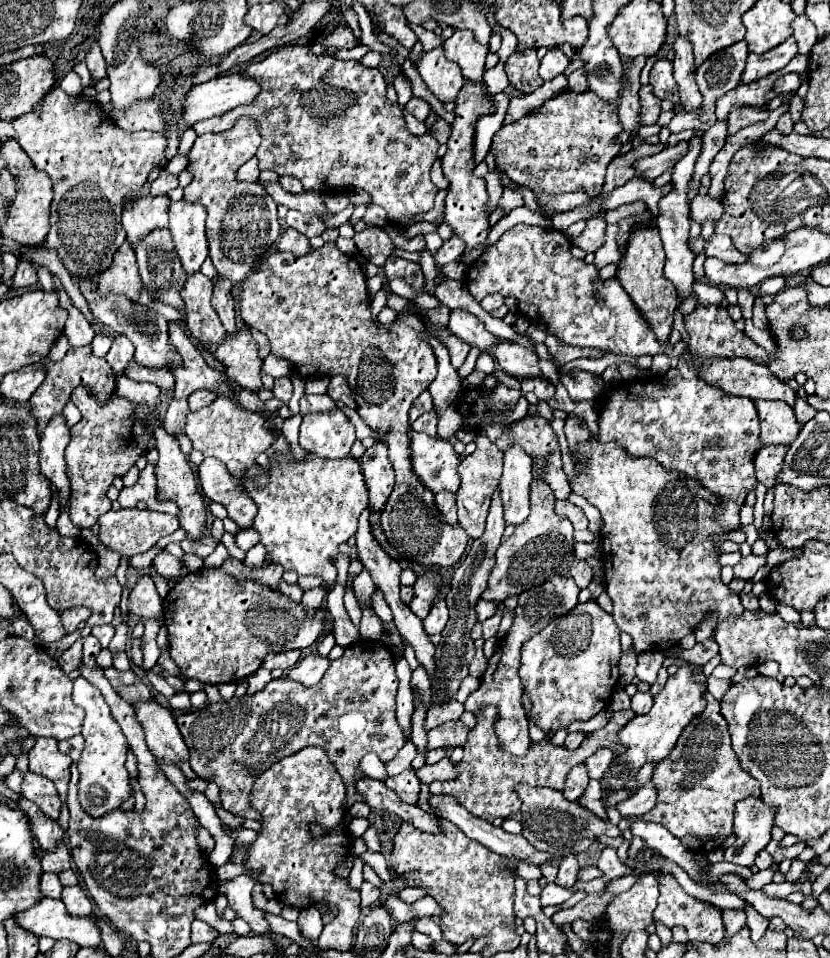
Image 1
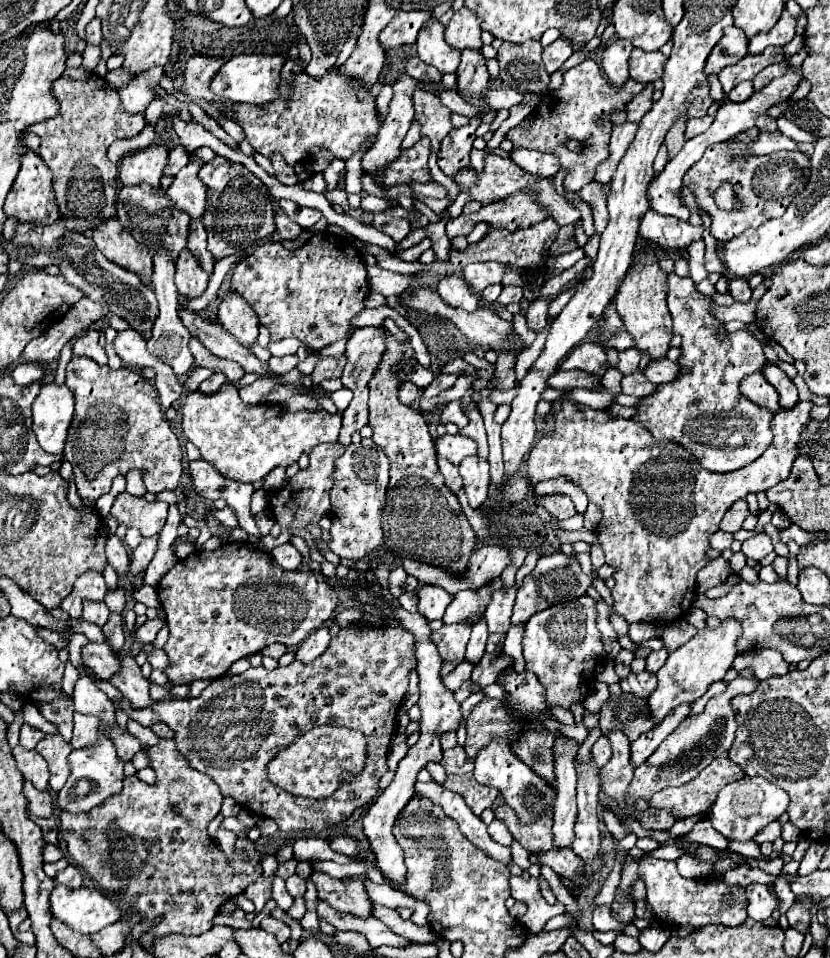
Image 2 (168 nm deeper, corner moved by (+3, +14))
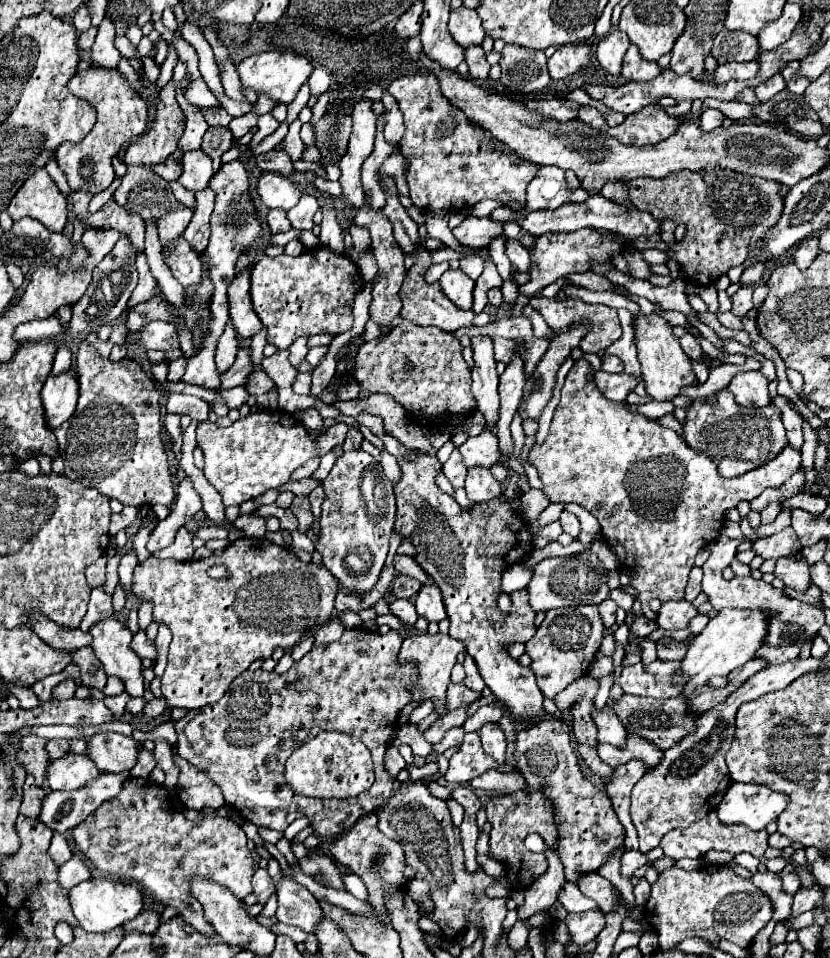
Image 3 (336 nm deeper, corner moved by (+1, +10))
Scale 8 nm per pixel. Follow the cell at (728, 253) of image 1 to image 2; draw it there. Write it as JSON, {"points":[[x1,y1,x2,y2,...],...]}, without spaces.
{"points":[[648,210,640,220,640,238,652,242,660,248,682,248,694,240,702,240,702,226,692,226,690,222,656,214,656,210]]}

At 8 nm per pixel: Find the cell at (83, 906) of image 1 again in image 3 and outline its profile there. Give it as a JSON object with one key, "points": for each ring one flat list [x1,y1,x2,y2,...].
{"points":[[74,856,72,860,68,860,64,866,60,866,60,876,58,876,58,882,62,888,74,888,76,884,88,880,92,874,88,870,88,866,78,858]]}

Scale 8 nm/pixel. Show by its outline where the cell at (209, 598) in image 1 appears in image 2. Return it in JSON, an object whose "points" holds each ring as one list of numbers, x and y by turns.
{"points":[[226,542,214,552,192,552,160,580,158,598,170,628,170,638,164,644,170,664,164,674,174,686,222,678,236,660,274,642,296,646,330,620,338,604,326,576,284,570,266,550,254,548,250,542]]}

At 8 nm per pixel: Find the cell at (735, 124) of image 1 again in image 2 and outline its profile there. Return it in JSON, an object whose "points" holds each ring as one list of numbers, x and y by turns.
{"points":[[740,82,738,86,732,88,732,92,727,97,730,102,742,102,742,100,748,100,752,94,754,94,752,84,750,82]]}

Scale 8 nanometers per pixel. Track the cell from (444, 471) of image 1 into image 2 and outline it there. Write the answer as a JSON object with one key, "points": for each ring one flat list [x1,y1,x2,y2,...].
{"points":[[446,434,446,436,442,436,442,438,438,438,436,440,436,452,438,452,438,456,442,456,442,458,448,458,452,464,460,464,466,456,472,456,472,454,476,454,476,442,472,440,472,438,468,438,468,436,460,436,460,434,456,434,456,436,450,436,450,434]]}

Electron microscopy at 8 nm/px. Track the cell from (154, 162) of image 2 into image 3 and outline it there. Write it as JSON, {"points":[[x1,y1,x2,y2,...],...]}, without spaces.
{"points":[[168,82,160,90,160,102,156,106,156,120,152,128,142,134,136,142,126,148,124,164,126,166,152,166,162,164,176,148,184,132,184,114,174,96,176,84]]}

